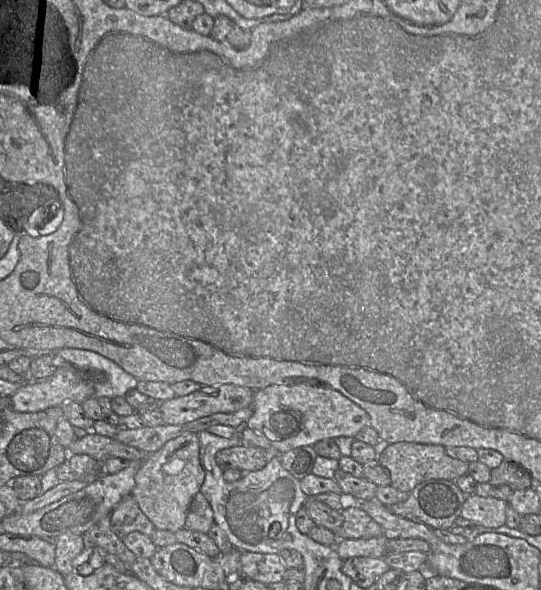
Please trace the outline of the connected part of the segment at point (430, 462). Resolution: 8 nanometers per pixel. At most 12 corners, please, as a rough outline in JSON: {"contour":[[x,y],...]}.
{"contour":[[389,444],[378,462],[394,488],[410,493],[431,479],[455,481],[468,464],[445,447]]}

